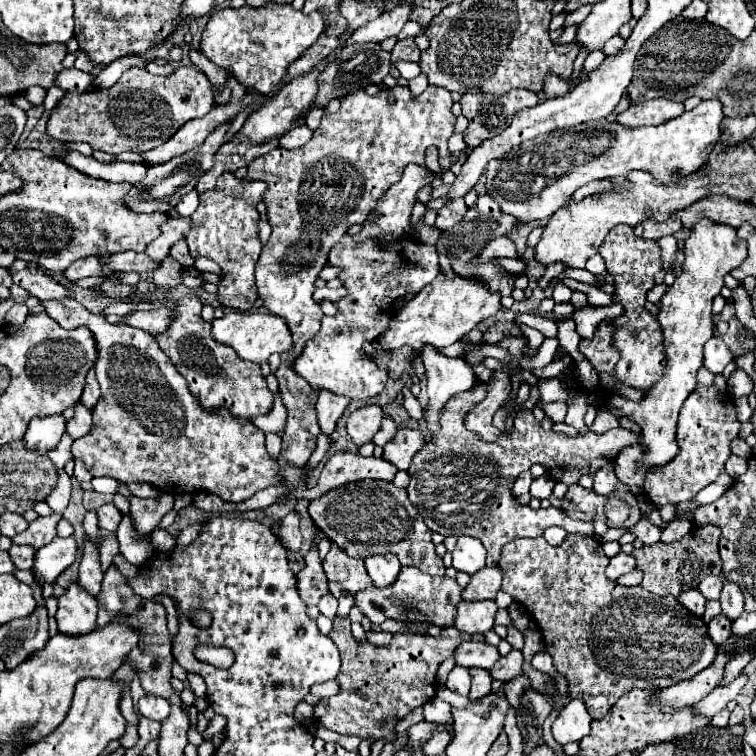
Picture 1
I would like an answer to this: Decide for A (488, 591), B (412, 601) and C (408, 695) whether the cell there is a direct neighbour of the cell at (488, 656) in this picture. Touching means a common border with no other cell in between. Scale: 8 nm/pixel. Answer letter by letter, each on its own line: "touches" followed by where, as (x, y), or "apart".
A: apart
B: apart
C: touches (460, 643)

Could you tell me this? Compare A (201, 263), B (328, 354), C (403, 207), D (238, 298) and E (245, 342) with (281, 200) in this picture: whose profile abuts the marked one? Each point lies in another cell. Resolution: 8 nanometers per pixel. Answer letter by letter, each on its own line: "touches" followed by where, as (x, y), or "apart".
A: apart
B: touches (301, 354)
C: touches (389, 188)
D: touches (254, 273)
E: touches (289, 331)

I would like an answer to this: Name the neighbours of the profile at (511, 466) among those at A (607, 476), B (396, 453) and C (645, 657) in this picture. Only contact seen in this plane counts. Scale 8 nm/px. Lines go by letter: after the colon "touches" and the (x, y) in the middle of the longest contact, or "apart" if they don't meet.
A: touches (603, 465)
B: touches (414, 455)
C: touches (515, 539)

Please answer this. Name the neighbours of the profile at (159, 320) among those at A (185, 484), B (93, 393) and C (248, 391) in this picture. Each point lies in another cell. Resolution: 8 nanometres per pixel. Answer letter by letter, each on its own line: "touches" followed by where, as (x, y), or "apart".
A: touches (138, 328)
B: apart
C: touches (167, 327)

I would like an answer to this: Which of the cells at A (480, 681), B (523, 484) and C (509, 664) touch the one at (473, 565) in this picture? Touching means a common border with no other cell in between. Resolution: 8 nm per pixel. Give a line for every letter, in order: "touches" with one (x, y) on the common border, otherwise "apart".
A: apart
B: apart
C: apart

